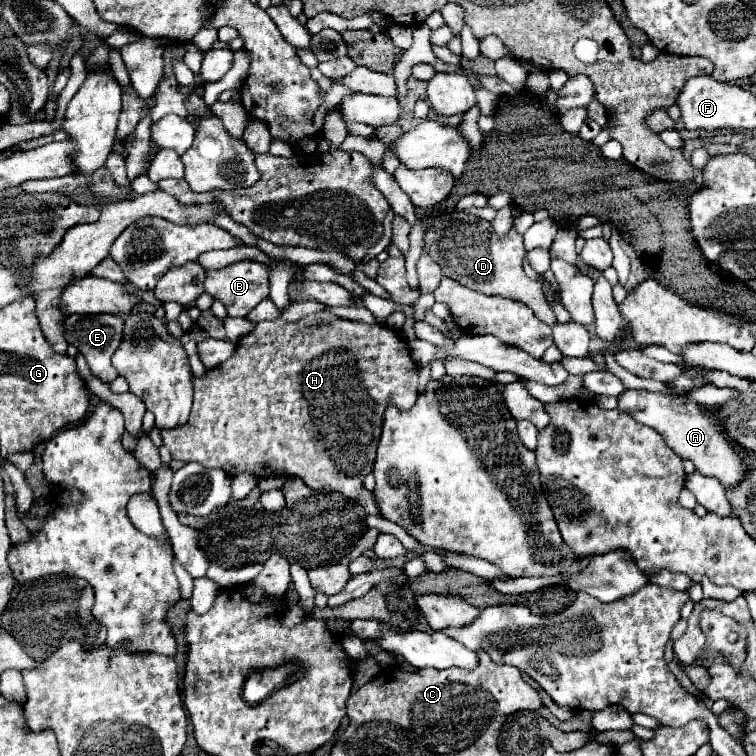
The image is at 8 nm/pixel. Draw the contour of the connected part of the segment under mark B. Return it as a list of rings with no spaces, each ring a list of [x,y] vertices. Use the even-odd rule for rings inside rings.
[[[236,261],[222,269],[208,269],[206,271],[206,293],[220,299],[226,305],[228,317],[246,317],[260,301],[270,299],[270,281],[268,281],[268,267],[258,261]]]

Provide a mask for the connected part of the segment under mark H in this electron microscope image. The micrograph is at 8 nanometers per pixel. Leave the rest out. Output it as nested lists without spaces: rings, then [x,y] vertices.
[[[320,311],[320,313],[310,315],[310,317],[306,317],[302,321],[296,321],[296,323],[282,323],[280,319],[258,323],[252,333],[248,333],[246,337],[242,337],[236,343],[236,349],[234,349],[234,353],[228,361],[224,361],[222,365],[218,365],[214,369],[208,369],[204,373],[204,377],[194,377],[192,385],[194,385],[194,405],[192,405],[192,413],[190,413],[186,425],[176,427],[176,429],[162,429],[160,431],[164,445],[172,453],[172,459],[178,459],[178,461],[184,461],[184,463],[196,461],[204,467],[220,467],[228,475],[250,471],[258,479],[282,473],[282,475],[288,475],[288,477],[302,479],[306,483],[306,487],[310,487],[310,489],[338,491],[344,497],[356,499],[360,489],[362,489],[364,477],[368,473],[372,473],[372,467],[374,467],[376,447],[378,447],[378,441],[380,441],[386,407],[394,405],[394,407],[404,411],[404,409],[412,409],[412,405],[416,403],[416,397],[418,397],[418,389],[416,389],[416,385],[418,385],[418,365],[412,361],[412,357],[406,349],[406,341],[402,337],[398,337],[398,333],[394,329],[382,329],[378,325],[348,321],[348,319],[336,317],[330,311]]]

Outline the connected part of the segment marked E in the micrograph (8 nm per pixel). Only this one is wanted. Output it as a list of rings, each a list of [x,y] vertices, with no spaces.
[[[74,313],[74,315],[68,315],[64,329],[66,329],[66,341],[70,345],[74,345],[86,357],[92,373],[98,375],[104,383],[112,383],[118,377],[118,371],[114,371],[110,359],[124,339],[124,317],[118,317],[118,315],[78,315],[78,313]]]

